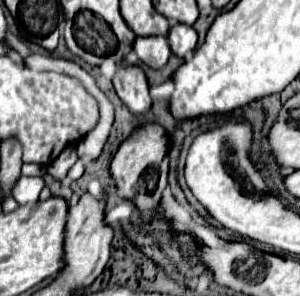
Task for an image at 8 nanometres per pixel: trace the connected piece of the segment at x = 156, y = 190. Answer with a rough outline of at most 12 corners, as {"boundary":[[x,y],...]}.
{"boundary":[[136,128],[112,160],[118,194],[144,218],[168,176],[168,134]]}

